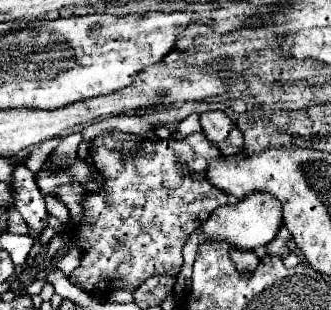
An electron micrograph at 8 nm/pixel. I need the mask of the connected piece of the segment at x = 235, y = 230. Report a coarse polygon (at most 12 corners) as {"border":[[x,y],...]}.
{"border":[[253,192],[221,206],[189,236],[175,292],[185,294],[201,240],[267,246],[283,226],[281,202]]}

